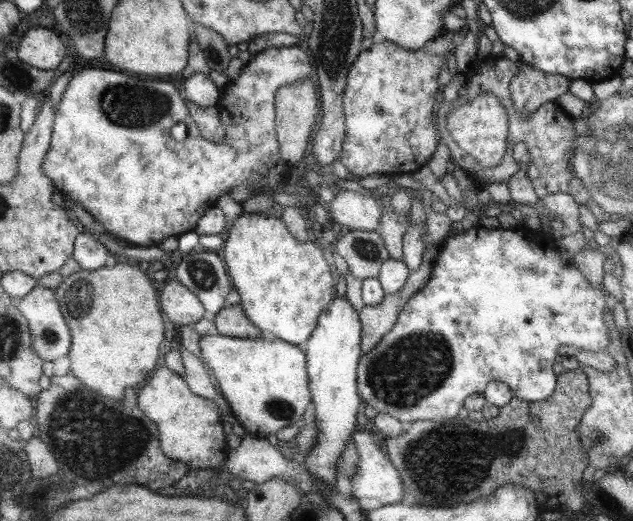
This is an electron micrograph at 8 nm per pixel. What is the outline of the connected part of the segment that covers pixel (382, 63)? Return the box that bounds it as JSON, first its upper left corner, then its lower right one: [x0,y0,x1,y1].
[337,32,458,178]

